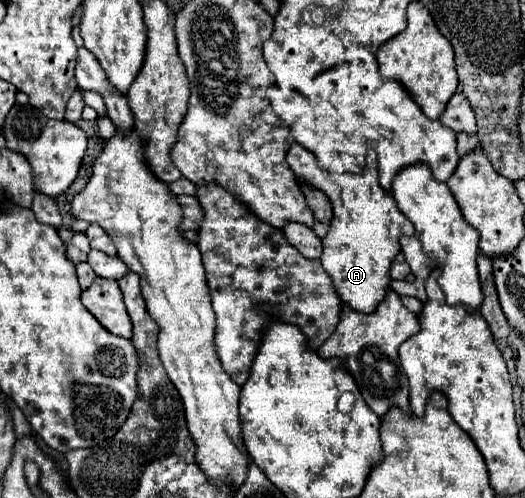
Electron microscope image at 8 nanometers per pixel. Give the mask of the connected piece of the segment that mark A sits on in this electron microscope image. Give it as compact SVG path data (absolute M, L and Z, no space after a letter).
M297 142L287 152L287 164L303 186L321 190L333 204L333 222L325 236L321 264L333 278L343 304L365 314L375 310L375 304L383 300L389 286L389 266L401 250L399 238L415 234L411 220L397 208L393 194L381 188L378 172L373 168L365 168L361 174L331 174L319 166L313 152Z

